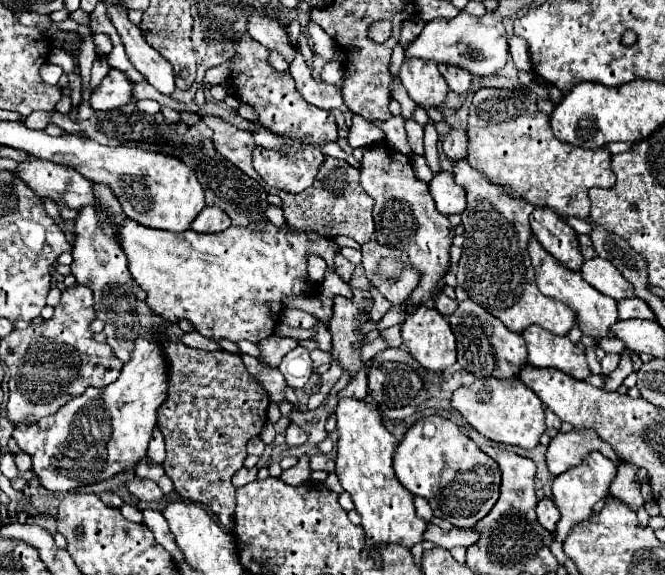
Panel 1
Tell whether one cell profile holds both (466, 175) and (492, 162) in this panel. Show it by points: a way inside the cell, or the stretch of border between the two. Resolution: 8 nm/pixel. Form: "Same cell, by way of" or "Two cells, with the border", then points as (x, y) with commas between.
Two cells, with the border (466, 160), (478, 172), (483, 173), (491, 183), (502, 187), (511, 197), (528, 201), (531, 205), (534, 205), (534, 208)

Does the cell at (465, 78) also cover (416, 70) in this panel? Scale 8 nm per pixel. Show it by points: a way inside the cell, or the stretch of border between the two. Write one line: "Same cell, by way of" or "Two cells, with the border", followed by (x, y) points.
Two cells, with the border (438, 64), (438, 70), (441, 72), (441, 75), (443, 75), (443, 77), (445, 78), (445, 81), (447, 82), (448, 88), (450, 90)

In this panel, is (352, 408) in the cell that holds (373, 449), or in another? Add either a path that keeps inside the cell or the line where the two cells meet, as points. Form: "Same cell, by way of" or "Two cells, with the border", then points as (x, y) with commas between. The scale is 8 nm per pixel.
Same cell, by way of (356, 422)

